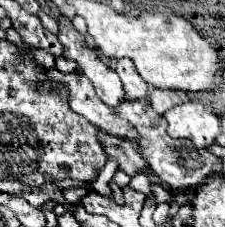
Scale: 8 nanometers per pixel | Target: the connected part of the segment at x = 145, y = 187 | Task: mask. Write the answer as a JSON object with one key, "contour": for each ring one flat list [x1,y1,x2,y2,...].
{"contour":[[140,173,140,175,132,177,132,181,130,181,130,187,132,187,134,191,140,191,140,193,144,193,146,197,150,197,150,195,152,195,152,183,150,183,150,179,148,179,144,173]]}

